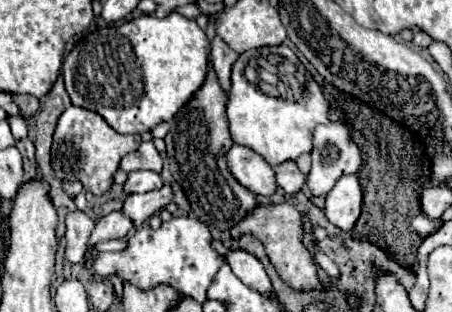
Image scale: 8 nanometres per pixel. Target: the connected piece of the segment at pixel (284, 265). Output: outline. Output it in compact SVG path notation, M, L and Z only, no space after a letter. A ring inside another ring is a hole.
M284 202L284 204L258 204L236 226L230 228L230 234L234 240L238 240L242 234L252 234L252 236L260 238L270 262L274 264L280 278L288 286L292 286L296 290L312 290L312 288L322 286L318 276L316 276L316 266L312 260L312 254L302 244L300 212L292 204L288 204L288 202Z

